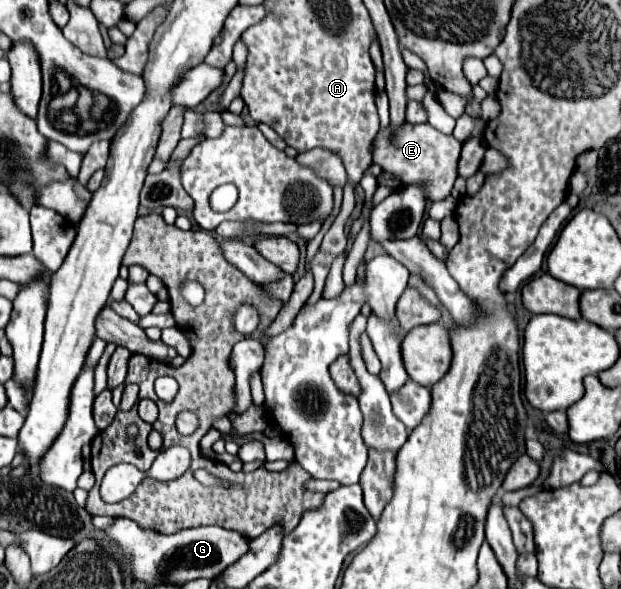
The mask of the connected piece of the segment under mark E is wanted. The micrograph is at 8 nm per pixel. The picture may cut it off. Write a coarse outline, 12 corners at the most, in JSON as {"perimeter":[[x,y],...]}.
{"perimeter":[[430,123],[384,127],[372,163],[422,185],[450,195],[460,141]]}

